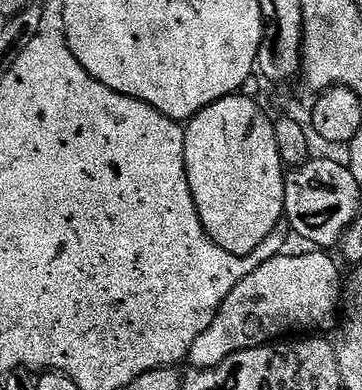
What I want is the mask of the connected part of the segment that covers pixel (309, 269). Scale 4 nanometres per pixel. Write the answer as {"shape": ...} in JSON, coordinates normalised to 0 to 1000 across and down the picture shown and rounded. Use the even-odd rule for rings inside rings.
{"shape":[[[887,641],[854,644],[820,656],[760,656],[715,679],[671,718],[657,715],[630,759],[619,762],[591,823],[522,890],[517,918],[525,918],[530,933],[572,954],[602,944],[610,926],[671,895],[727,890],[804,851],[815,854],[798,859],[834,854],[826,851],[831,846],[881,846],[914,826],[920,831],[942,785],[948,713],[909,659],[914,654]]]}

